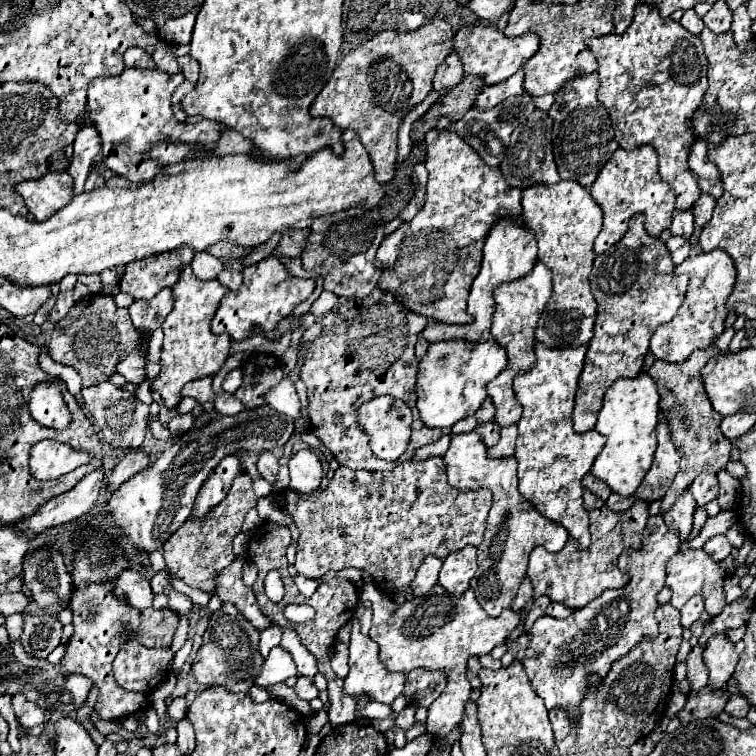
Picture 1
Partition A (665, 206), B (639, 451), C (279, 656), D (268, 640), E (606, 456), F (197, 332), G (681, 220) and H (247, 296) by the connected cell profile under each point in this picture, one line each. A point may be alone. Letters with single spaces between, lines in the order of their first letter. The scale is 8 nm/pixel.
A
B E
C
D
F
G
H

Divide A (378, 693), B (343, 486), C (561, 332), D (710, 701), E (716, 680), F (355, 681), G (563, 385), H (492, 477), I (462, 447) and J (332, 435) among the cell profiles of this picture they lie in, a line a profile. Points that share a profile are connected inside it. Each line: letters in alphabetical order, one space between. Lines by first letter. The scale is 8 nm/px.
A F
B
C
D
E
G
H I
J

